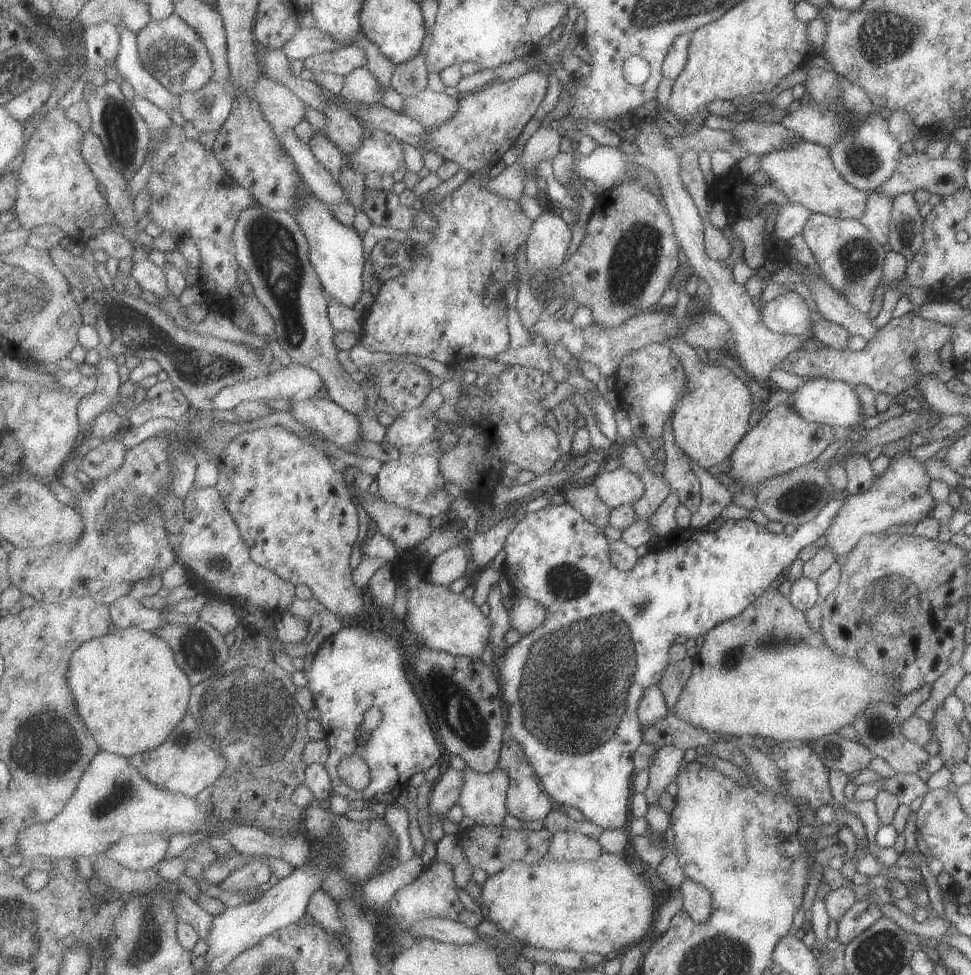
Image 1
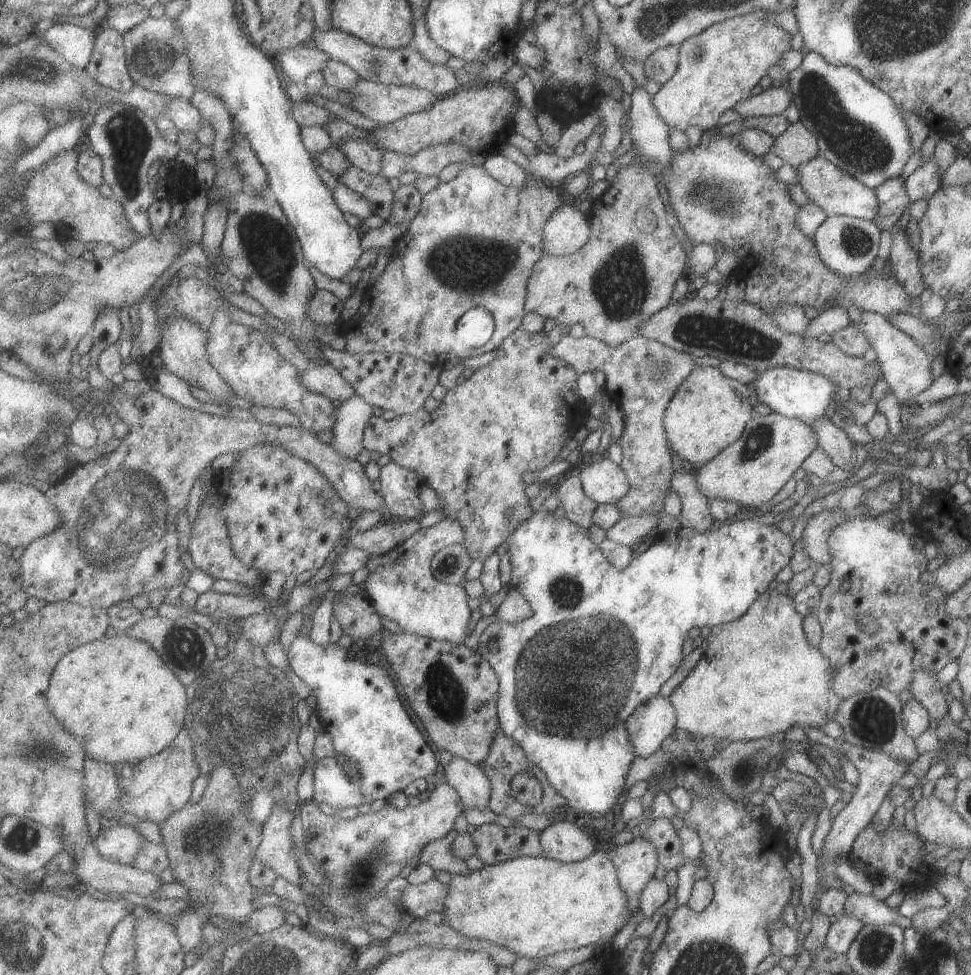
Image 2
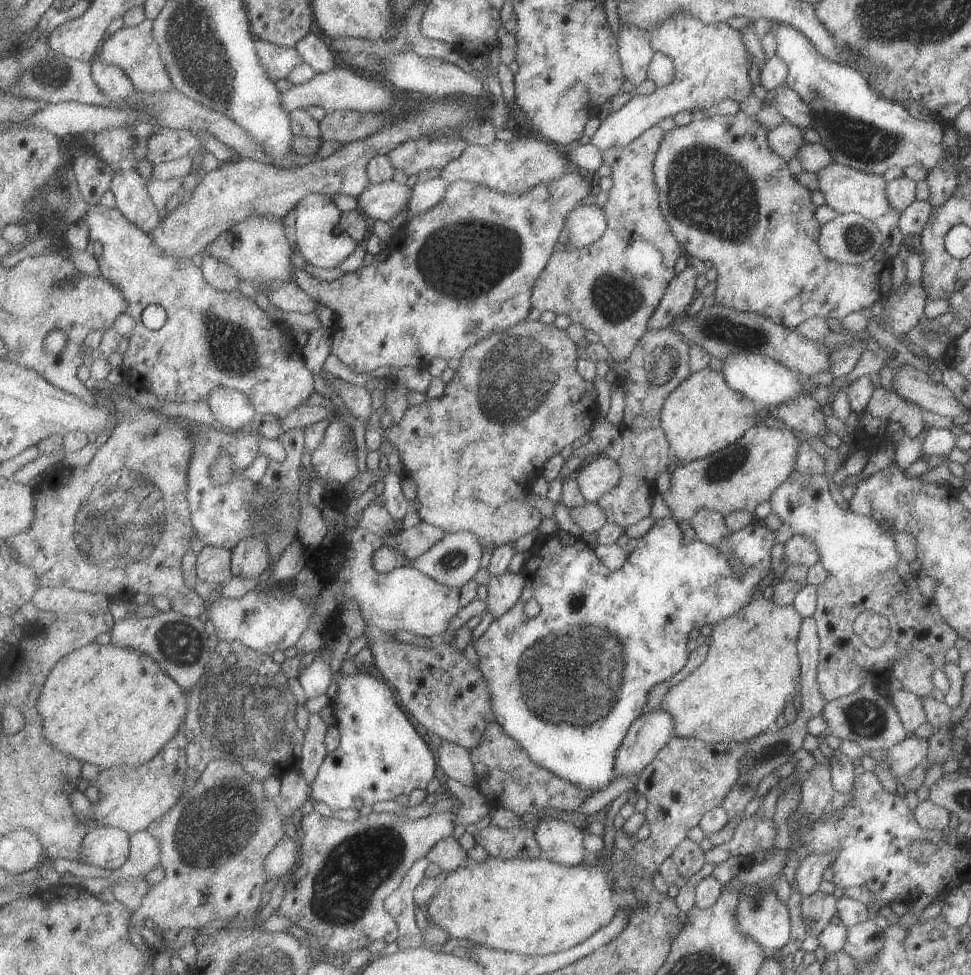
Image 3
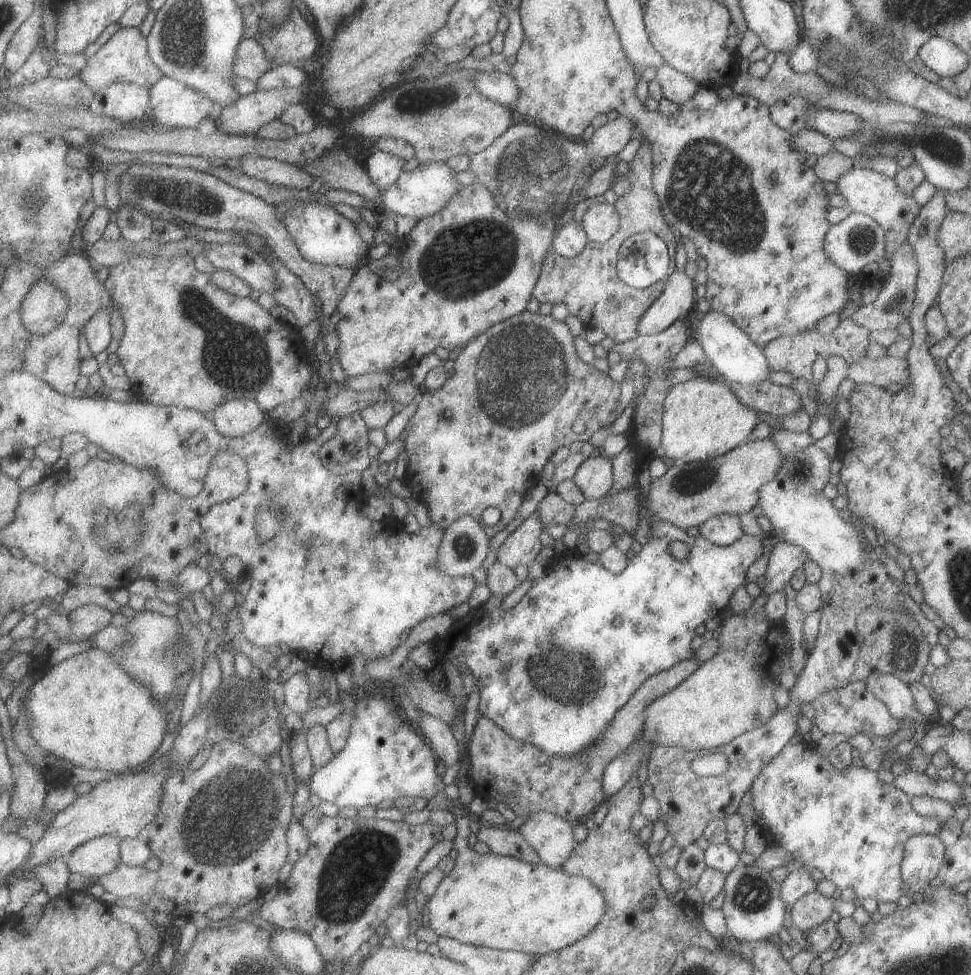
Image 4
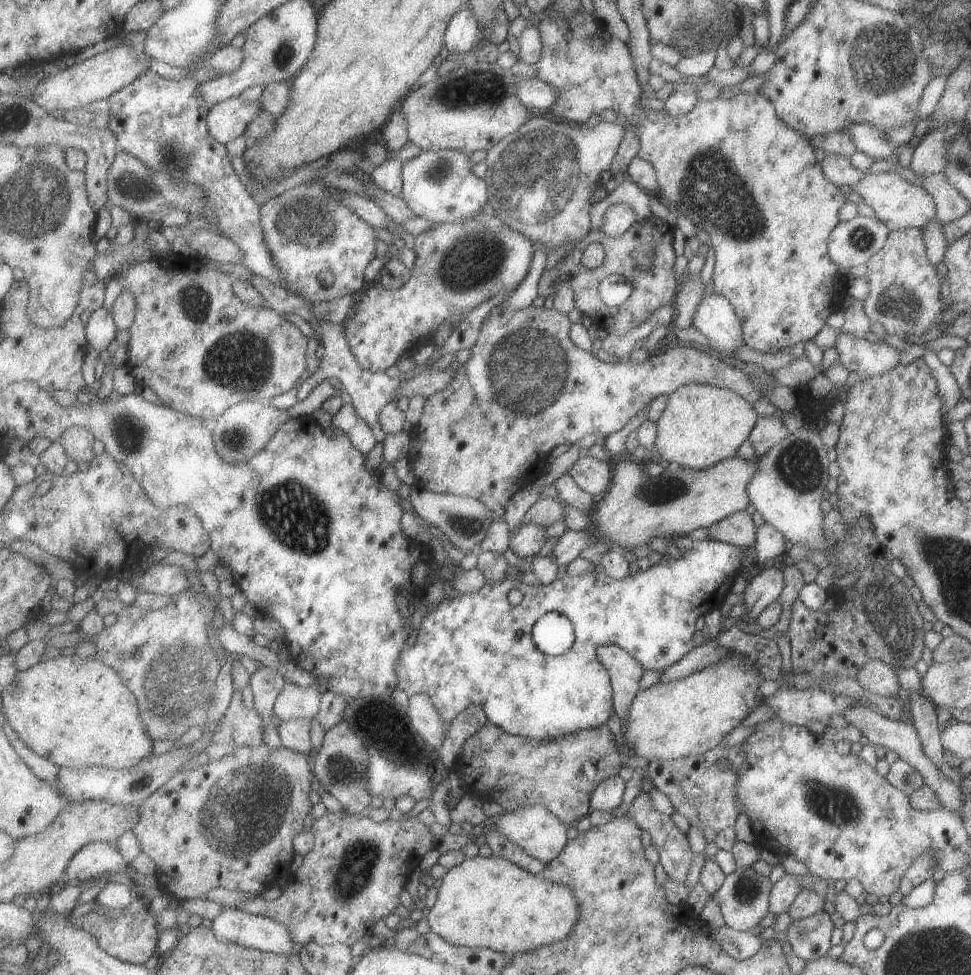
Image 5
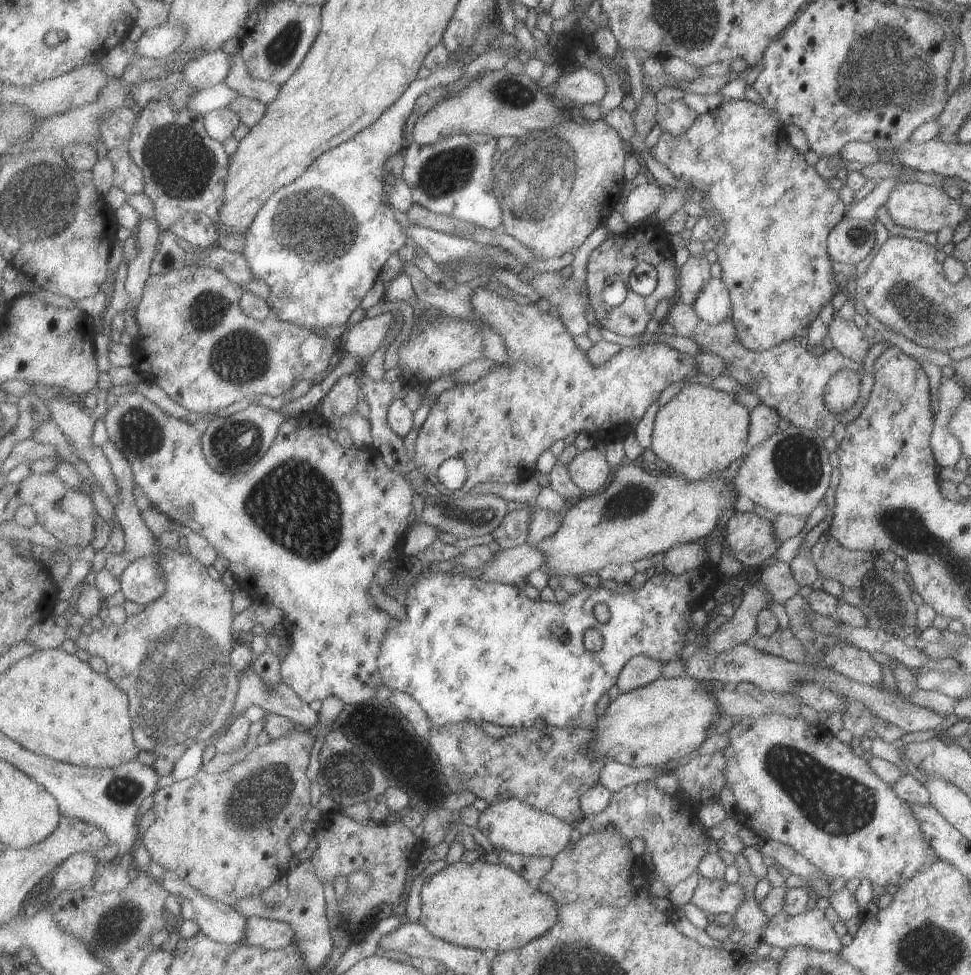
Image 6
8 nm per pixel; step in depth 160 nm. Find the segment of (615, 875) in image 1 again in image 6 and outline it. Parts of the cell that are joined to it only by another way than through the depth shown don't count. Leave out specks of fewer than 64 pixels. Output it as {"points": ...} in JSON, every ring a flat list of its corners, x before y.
{"points":[[460,860,432,875,428,880,428,883,423,884,421,888,421,915,419,917,419,922,423,923,429,929,431,934,434,934,436,937,446,940,451,944,470,949,482,950,489,955,504,953,511,949,517,950,517,948,523,948,529,940,537,938,537,935,543,934,545,931,549,930,549,928,555,924,556,916,556,903,552,897,545,893,541,893,538,889,532,888,525,880,525,877,522,877,520,873,501,864,489,864,486,861,468,863,467,861]]}

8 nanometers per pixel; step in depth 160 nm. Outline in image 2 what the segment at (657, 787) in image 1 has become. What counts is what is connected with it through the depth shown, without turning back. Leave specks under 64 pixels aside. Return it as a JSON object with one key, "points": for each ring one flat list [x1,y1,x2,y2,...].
{"points":[[647,820,645,824,646,826,641,825,638,836,653,843,658,856,658,866,663,866,666,871,677,872,678,868,691,860,681,855,681,840,669,820]]}

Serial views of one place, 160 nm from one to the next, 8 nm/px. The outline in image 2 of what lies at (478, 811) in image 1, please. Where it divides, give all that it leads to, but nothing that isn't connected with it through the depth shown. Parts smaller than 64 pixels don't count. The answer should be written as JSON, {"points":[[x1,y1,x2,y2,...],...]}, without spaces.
{"points":[[455,755,445,767,444,774,444,781,460,792,465,810,490,806,492,784,481,765]]}

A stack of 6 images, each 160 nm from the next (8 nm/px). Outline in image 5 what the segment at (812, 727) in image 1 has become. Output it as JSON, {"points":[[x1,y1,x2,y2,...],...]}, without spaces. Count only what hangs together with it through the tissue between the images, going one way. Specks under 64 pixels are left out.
{"points":[[733,654,729,659,688,674,685,678,648,686,633,697,624,720,621,721,620,730,624,744,635,757,641,756,648,761,668,761,687,755,703,754,706,750,716,747,725,734,740,725,741,720,761,704,762,698,756,691,761,682,763,678,757,668,751,666,745,656]]}

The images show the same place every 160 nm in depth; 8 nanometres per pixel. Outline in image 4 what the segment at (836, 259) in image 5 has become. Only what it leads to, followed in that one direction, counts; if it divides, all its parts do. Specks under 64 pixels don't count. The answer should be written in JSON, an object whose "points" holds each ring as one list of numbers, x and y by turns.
{"points":[[850,212,841,222,830,225,822,244,829,260,849,276,857,274,869,262,877,262,884,256,884,230,869,215]]}

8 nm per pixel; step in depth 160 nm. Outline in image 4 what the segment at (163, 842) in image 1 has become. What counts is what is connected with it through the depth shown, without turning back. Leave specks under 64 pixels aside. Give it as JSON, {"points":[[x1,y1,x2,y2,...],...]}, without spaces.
{"points":[[105,835,82,844,67,859,70,870,83,877,111,874,123,865,121,841,117,837]]}

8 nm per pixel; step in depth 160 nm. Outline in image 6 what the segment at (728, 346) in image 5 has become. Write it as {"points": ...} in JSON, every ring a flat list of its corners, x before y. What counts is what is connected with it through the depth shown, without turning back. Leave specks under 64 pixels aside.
{"points":[[710,276,691,305,706,323,715,324,731,316,728,290,720,278]]}

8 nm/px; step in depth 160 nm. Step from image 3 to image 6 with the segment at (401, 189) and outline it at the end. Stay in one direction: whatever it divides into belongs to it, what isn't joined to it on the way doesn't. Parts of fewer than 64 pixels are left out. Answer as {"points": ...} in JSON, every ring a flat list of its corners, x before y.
{"points":[[453,133,430,145,413,142,404,152,406,165,403,180,411,187,415,202,433,212,448,214,475,223,485,230,502,228,504,208,497,196,496,180,494,179,497,143,498,138,489,133]]}

